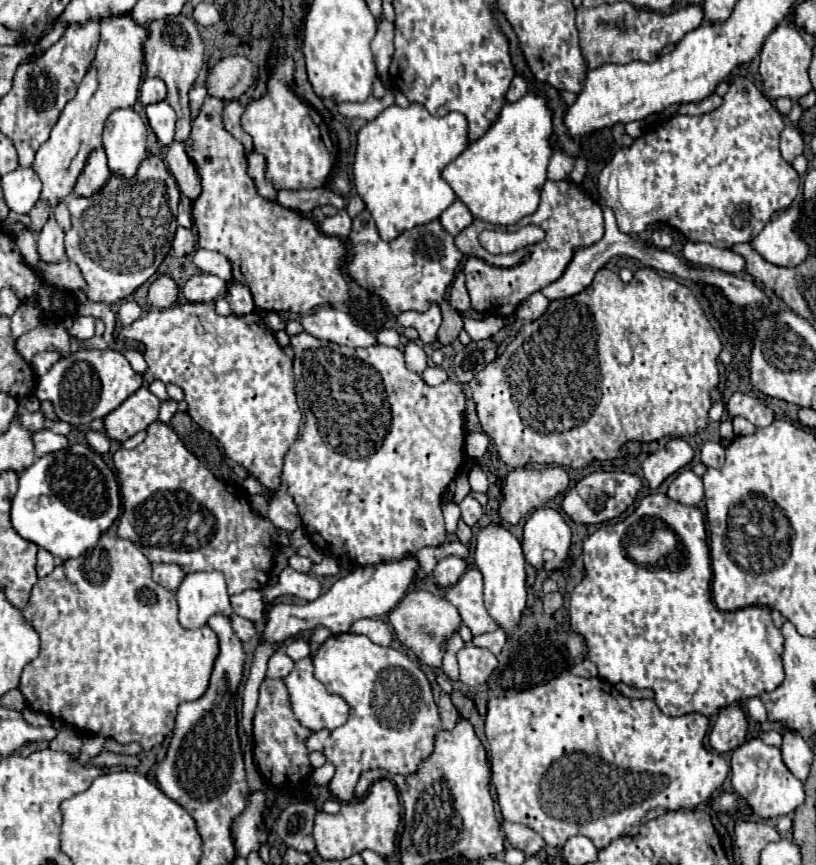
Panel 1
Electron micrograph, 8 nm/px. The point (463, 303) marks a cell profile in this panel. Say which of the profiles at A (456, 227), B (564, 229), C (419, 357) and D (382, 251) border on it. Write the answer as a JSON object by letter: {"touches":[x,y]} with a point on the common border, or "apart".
{"A":"apart","B":{"touches":[467,289]},"C":"apart","D":{"touches":[452,282]}}

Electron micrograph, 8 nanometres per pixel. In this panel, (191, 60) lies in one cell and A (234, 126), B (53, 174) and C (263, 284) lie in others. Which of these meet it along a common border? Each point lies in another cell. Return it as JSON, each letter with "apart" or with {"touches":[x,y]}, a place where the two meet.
{"A":"apart","B":{"touches":[142,50]},"C":{"touches":[189,132]}}

